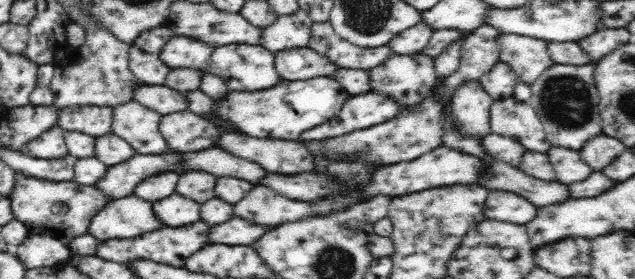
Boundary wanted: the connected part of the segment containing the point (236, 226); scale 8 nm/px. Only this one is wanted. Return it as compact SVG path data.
M234 217L222 225L210 227L208 241L210 243L224 243L224 245L252 245L268 229L270 228L252 225L240 217Z

